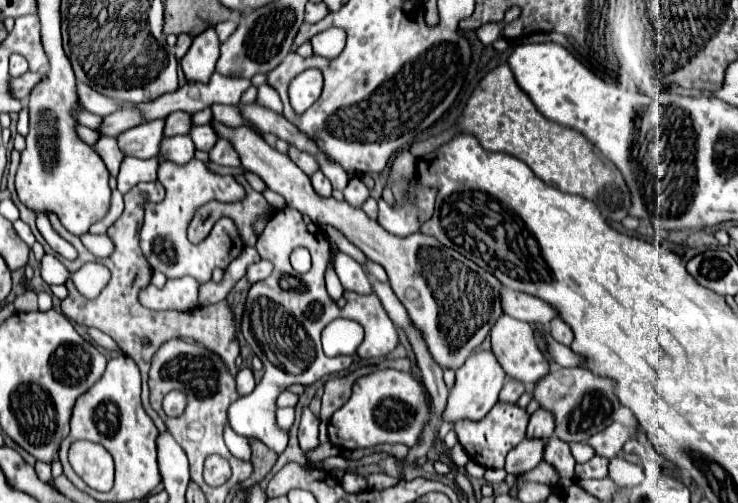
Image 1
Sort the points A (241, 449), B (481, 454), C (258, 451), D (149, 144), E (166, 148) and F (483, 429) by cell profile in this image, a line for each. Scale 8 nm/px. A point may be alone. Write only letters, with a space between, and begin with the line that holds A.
A
B F
C
D
E

